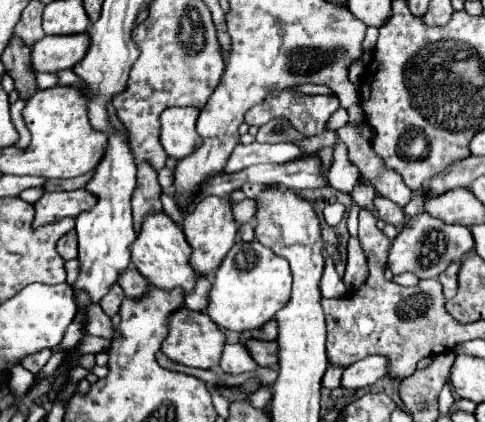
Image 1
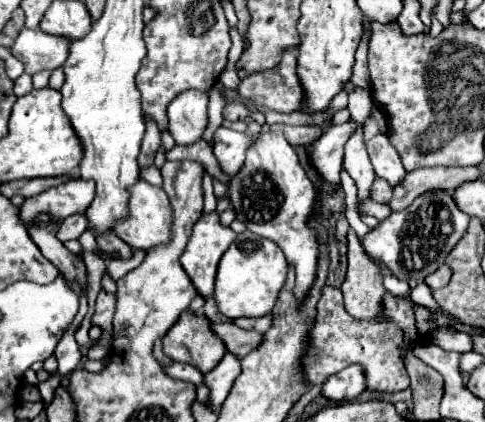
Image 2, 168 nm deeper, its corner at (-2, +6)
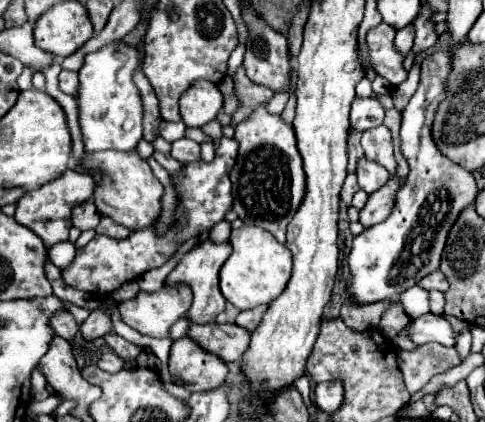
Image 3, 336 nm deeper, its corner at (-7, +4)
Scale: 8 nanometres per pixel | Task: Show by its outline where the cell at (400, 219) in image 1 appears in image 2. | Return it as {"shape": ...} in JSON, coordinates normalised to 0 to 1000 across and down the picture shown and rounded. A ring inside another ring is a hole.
{"shape":[[[773,417],[773,431],[765,436],[765,474],[798,483],[798,474],[806,474],[806,441],[798,436],[798,427]]]}

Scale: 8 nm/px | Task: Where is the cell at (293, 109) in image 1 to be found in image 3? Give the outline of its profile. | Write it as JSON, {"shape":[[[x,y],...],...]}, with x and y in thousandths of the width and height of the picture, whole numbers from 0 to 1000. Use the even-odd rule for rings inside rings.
{"shape":[[[515,19],[503,24],[503,47],[515,62],[515,81],[507,90],[507,133],[503,133],[511,185],[524,199],[557,209],[561,218],[602,218],[602,166],[606,161],[598,147],[598,118],[594,118],[590,85],[553,66],[544,52],[536,52]]]}

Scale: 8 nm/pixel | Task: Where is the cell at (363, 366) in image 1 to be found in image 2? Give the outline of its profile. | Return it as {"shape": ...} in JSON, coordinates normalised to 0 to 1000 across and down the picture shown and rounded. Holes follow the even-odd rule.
{"shape":[[[732,863],[720,867],[691,891],[678,891],[678,900],[662,919],[662,938],[687,953],[724,953],[753,924],[748,877]]]}

